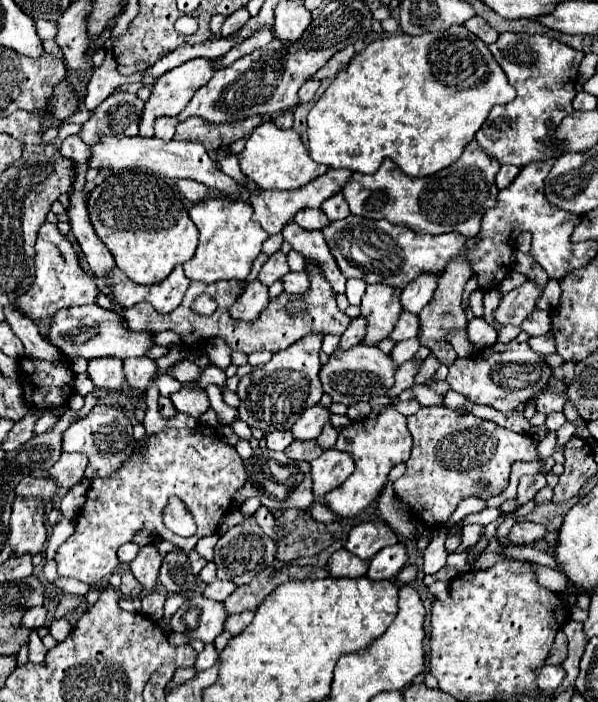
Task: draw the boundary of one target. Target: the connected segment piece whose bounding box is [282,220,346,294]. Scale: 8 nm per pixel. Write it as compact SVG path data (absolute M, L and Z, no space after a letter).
M292 220L292 222L288 222L288 226L284 226L282 236L306 260L312 260L312 262L320 264L320 268L324 270L324 274L326 274L326 278L332 284L336 294L344 292L346 278L340 274L340 268L336 266L336 260L332 258L332 254L330 254L326 242L324 242L324 236L322 236L320 230L300 230L300 226L296 226L296 222Z

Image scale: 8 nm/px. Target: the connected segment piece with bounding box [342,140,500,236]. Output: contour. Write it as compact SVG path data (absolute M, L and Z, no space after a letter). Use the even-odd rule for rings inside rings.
M472 140L466 144L462 156L454 164L432 176L412 178L404 174L390 158L386 158L380 170L374 174L354 172L342 188L342 194L350 206L350 212L364 218L384 218L392 224L404 224L414 232L424 234L460 232L464 236L472 236L480 232L484 212L496 206L498 188L494 178L498 170L500 164L488 156L476 140Z

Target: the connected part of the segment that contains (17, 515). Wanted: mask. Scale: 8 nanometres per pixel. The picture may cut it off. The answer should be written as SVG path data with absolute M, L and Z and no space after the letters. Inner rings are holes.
M16 498L10 514L10 534L8 544L16 556L36 556L42 552L46 542L44 528L44 508L40 500Z

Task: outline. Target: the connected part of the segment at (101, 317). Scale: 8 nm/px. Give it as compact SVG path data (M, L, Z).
M96 304L92 306L80 306L80 308L66 308L60 310L52 318L52 328L48 332L48 340L60 348L68 358L130 358L130 356L144 356L150 348L154 348L154 336L148 332L134 332L124 326L122 318L114 310L100 308Z

